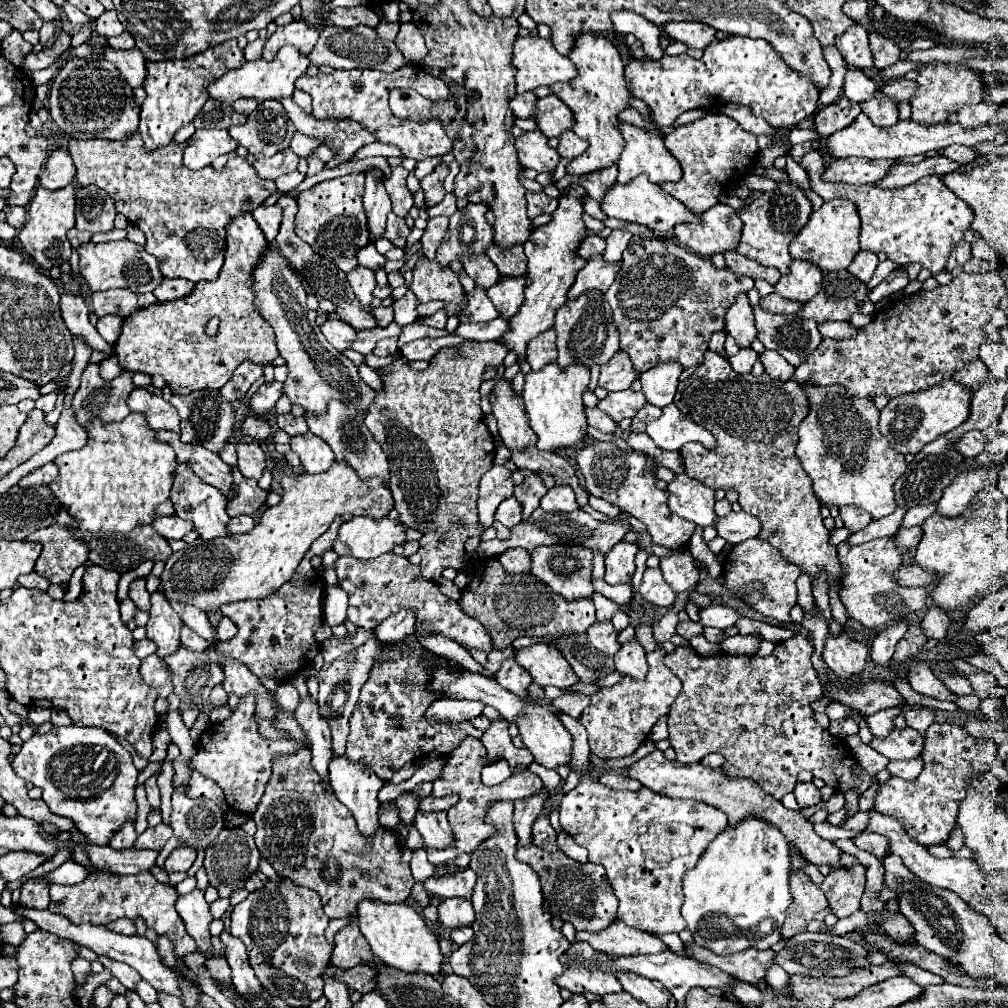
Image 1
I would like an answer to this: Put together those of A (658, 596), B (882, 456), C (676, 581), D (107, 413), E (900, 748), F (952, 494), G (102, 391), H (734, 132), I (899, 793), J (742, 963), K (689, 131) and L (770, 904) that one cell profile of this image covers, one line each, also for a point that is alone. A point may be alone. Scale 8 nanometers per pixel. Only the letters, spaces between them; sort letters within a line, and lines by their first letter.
A
B
C
D G
E
F
H K
I
J
L

